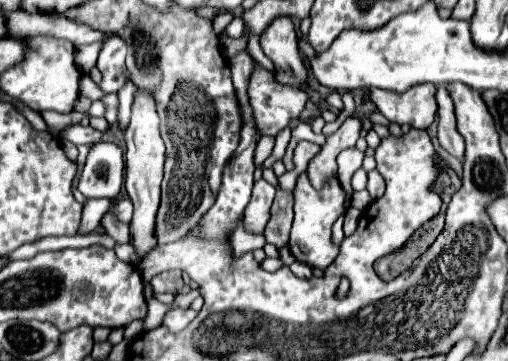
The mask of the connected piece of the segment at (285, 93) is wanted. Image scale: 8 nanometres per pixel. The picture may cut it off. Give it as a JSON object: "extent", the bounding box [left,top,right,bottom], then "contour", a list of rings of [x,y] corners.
{"extent":[248,66,306,136],"contour":[[[258,66],[254,68],[252,76],[250,76],[250,82],[248,82],[248,100],[250,100],[250,106],[252,106],[252,118],[254,118],[254,126],[256,126],[256,132],[260,132],[260,136],[276,136],[280,130],[284,130],[292,118],[298,118],[300,112],[304,110],[306,106],[306,94],[296,90],[296,88],[290,88],[290,86],[282,86],[272,72],[268,72],[266,68]]]}

